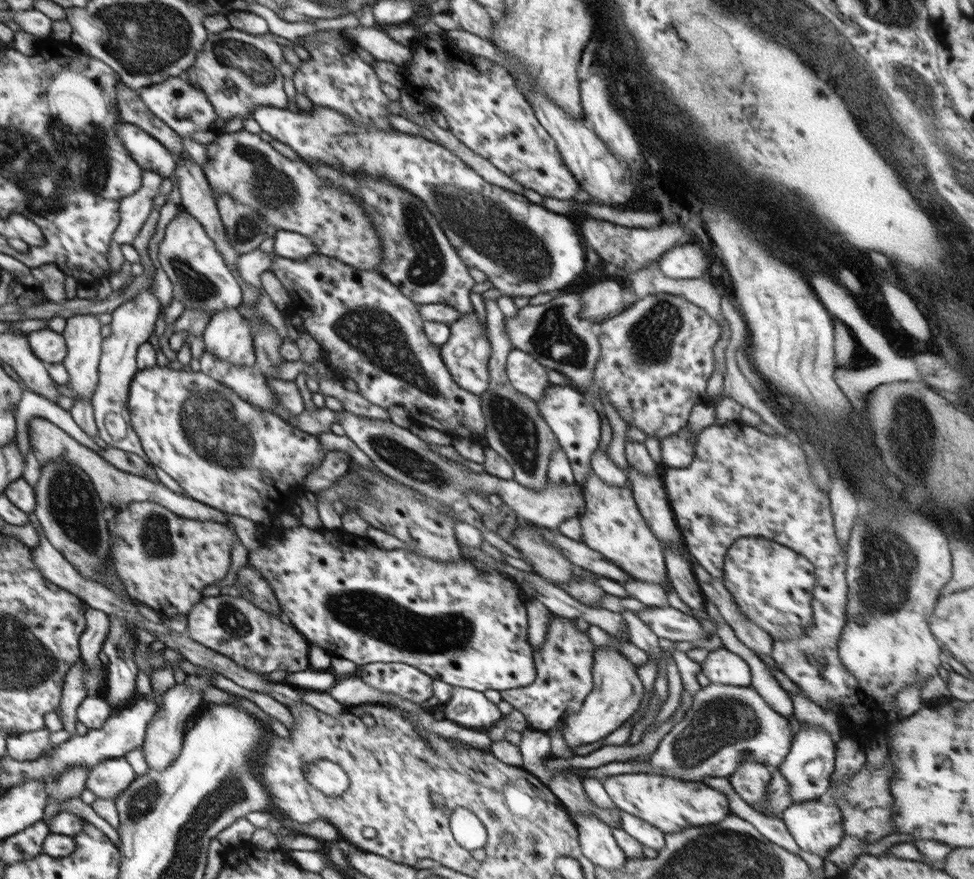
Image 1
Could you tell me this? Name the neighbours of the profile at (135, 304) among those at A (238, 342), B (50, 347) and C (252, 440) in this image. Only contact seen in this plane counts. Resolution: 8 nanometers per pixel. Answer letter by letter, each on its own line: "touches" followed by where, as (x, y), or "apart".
A: apart
B: apart
C: touches (129, 416)

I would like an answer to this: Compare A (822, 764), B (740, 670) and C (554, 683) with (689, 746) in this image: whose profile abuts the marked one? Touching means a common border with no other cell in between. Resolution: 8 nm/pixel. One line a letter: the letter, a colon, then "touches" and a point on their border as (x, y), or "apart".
A: touches (785, 755)
B: touches (730, 684)
C: apart

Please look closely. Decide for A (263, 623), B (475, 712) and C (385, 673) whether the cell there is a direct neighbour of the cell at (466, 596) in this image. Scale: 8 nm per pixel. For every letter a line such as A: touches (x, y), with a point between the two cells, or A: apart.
A: touches (299, 631)
B: touches (468, 688)
C: touches (400, 662)

